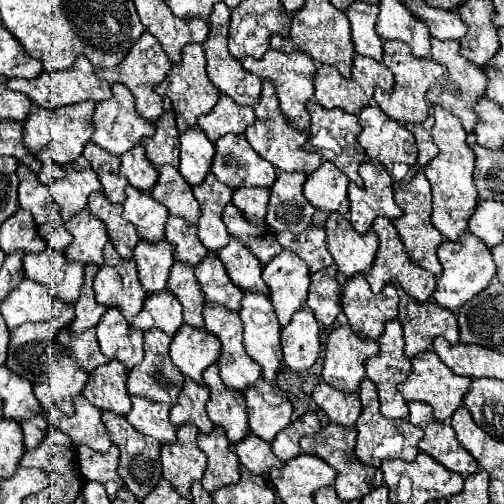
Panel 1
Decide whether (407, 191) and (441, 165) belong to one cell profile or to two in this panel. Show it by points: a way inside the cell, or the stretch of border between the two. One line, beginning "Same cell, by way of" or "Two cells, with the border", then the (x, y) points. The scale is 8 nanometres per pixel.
Two cells, with the border (423, 170), (431, 186), (432, 215), (430, 216), (430, 220), (432, 221), (432, 224), (442, 233), (443, 239)

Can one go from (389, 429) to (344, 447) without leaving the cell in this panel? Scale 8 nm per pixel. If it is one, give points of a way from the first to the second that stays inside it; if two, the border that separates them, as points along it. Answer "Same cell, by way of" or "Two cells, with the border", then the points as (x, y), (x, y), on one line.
Two cells, with the border (355, 427), (357, 430), (355, 453), (358, 460), (366, 466), (379, 468)

